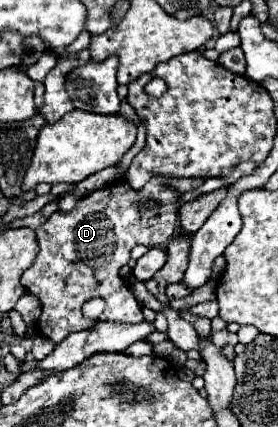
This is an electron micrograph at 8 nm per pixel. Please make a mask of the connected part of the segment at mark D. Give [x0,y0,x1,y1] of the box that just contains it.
[22,183,178,345]

